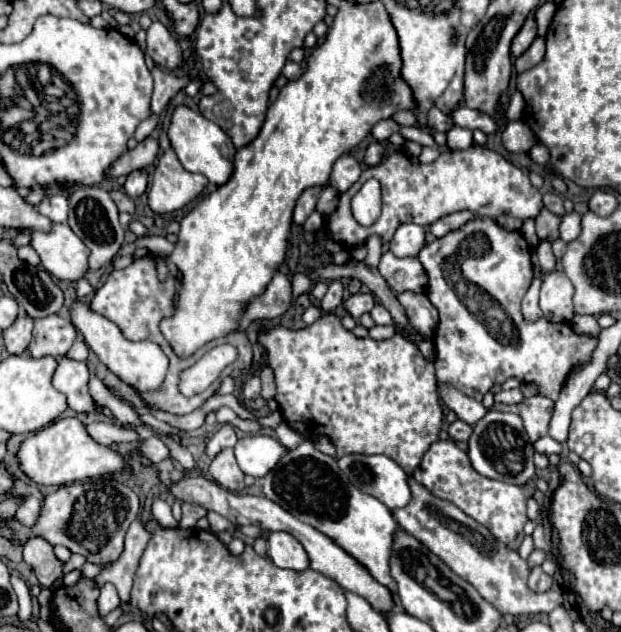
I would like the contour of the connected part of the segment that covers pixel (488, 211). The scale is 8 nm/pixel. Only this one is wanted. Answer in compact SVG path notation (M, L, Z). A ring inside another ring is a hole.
M471 145L465 151L445 149L437 157L437 161L429 165L413 163L403 153L393 153L379 165L363 171L359 181L339 197L341 199L337 211L327 215L327 231L335 241L343 243L345 247L365 243L367 237L373 233L381 235L383 243L389 243L397 227L403 223L417 223L421 227L427 227L433 221L455 211L471 211L479 217L491 217L491 219L497 219L499 215L511 215L525 221L537 217L539 211L543 209L541 193L531 185L529 177L519 167L503 159L499 153L481 145ZM371 177L375 177L381 183L383 213L371 227L363 227L351 215L351 199L361 189L361 185Z

